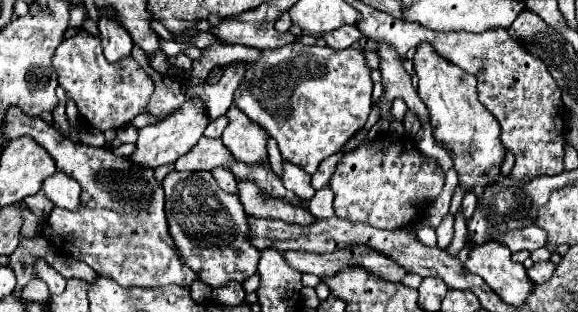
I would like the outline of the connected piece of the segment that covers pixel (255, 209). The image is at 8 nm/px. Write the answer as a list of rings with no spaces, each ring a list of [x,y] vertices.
[[[236,179],[236,187],[238,187],[240,201],[250,217],[278,219],[300,227],[316,223],[316,217],[304,205],[294,205],[286,199],[270,197],[250,179]]]

